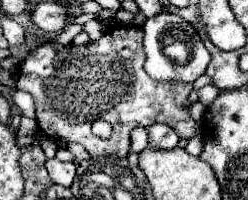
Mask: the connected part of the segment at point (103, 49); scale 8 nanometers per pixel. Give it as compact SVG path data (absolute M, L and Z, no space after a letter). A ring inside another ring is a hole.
M113 26L103 38L85 46L59 46L55 56L59 58L59 64L53 64L53 42L41 44L27 56L17 74L17 88L33 96L37 124L49 138L79 142L91 156L127 158L129 132L137 126L149 128L159 118L183 140L201 134L201 126L189 116L187 96L191 94L193 84L155 82L143 70L143 28ZM99 118L111 124L111 138L95 138L91 132L91 124Z

